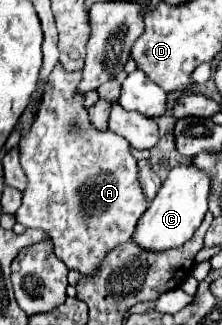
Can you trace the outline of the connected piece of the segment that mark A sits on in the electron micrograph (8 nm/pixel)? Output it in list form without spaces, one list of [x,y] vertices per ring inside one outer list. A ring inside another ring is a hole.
[[[60,65],[54,67],[48,87],[44,91],[38,117],[30,133],[20,141],[20,163],[26,171],[28,185],[24,199],[16,211],[16,221],[24,227],[46,231],[54,241],[54,253],[62,259],[68,269],[78,269],[82,275],[92,273],[104,253],[112,247],[130,241],[136,221],[146,211],[148,203],[138,183],[138,165],[130,153],[130,145],[112,131],[98,131],[84,107],[84,95],[78,93],[80,73],[66,73]]]

